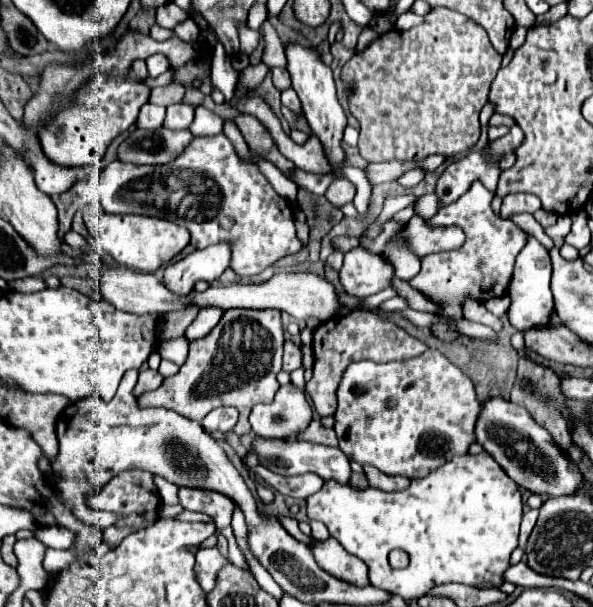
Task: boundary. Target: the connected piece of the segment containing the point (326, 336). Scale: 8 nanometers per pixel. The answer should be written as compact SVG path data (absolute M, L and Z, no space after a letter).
M352 311L346 317L332 317L326 323L322 323L314 331L314 375L306 383L306 391L310 393L316 411L326 417L334 415L336 409L336 389L338 381L342 379L342 373L346 371L346 365L354 361L376 361L376 363L388 363L388 361L404 361L410 357L418 357L426 351L426 345L414 337L410 337L402 327L398 327L392 321L382 321L372 311Z

